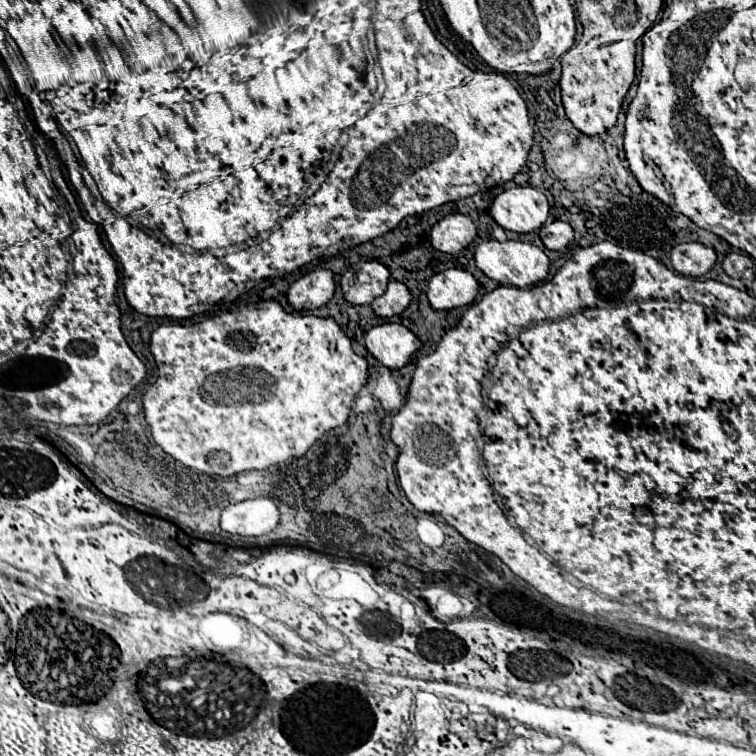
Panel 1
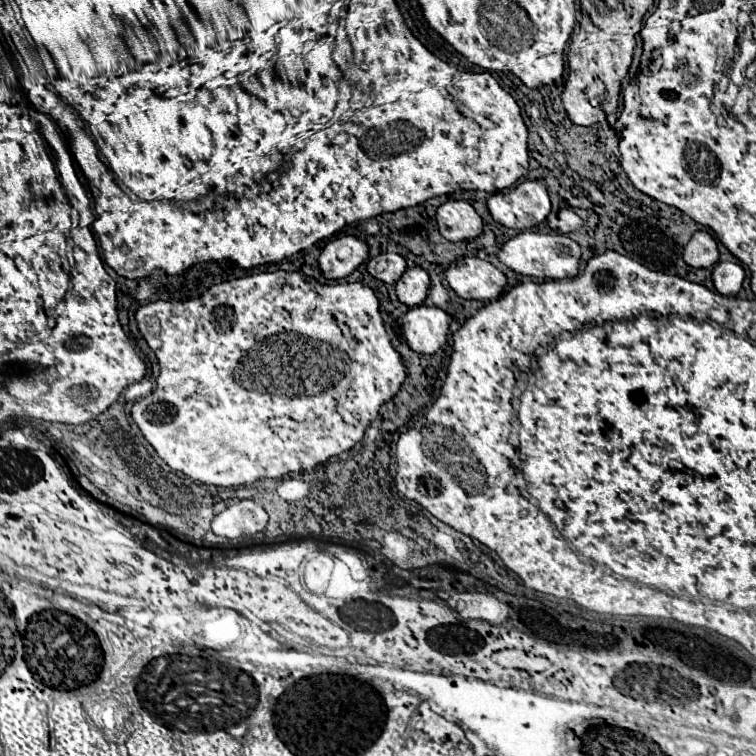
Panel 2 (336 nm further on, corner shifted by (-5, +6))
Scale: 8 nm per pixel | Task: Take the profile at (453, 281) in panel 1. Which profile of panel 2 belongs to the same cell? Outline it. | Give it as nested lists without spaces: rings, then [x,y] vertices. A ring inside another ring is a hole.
[[[459,258],[447,268],[445,280],[457,296],[483,302],[497,298],[507,286],[505,274],[481,258]]]

